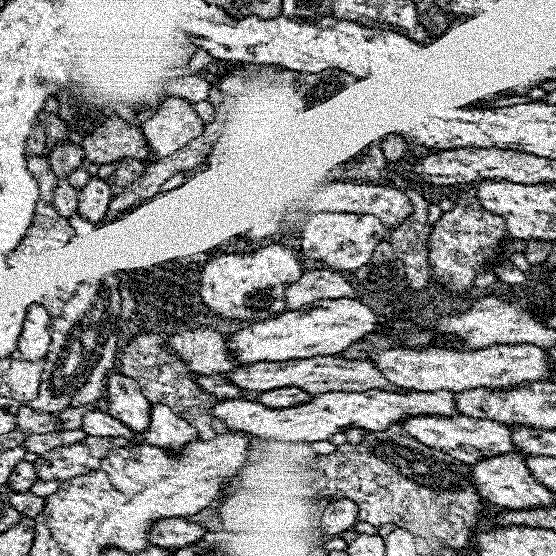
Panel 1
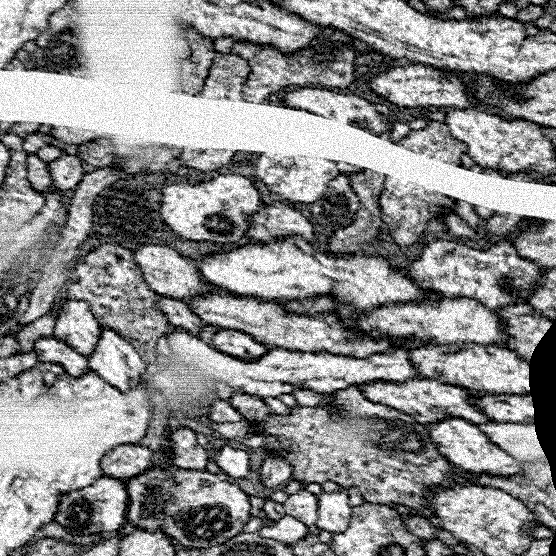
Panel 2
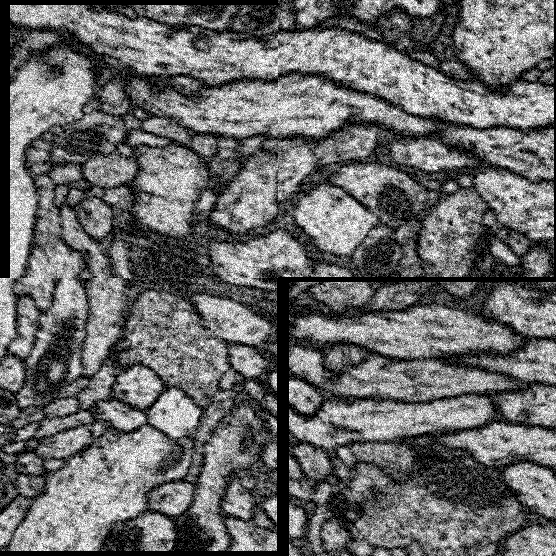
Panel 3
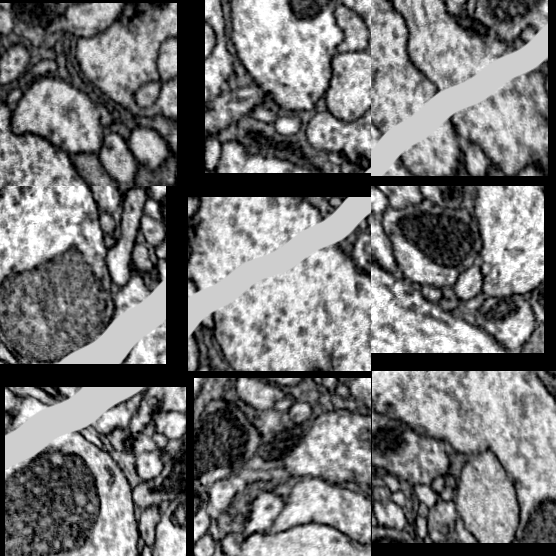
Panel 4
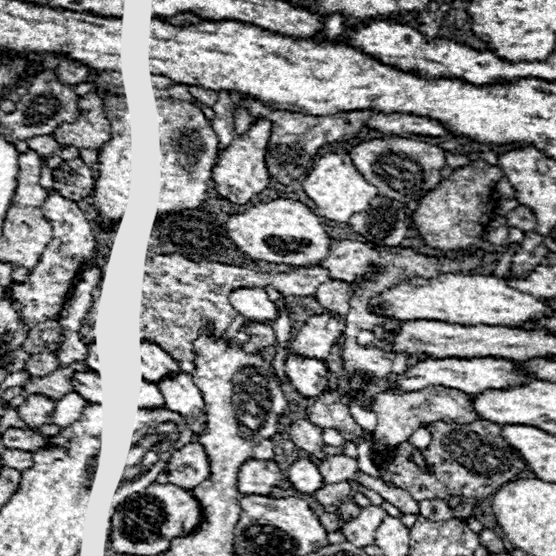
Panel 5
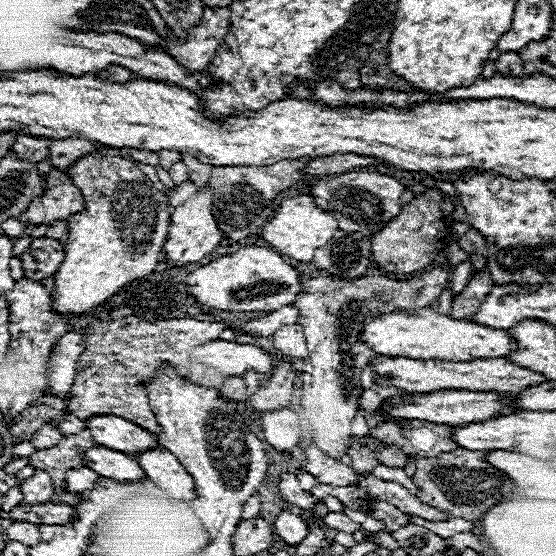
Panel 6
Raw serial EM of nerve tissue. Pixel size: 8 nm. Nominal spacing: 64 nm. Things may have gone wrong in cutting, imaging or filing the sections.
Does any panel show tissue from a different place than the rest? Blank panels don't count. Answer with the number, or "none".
4

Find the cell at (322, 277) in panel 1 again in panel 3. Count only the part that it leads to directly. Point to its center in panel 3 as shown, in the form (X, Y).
(341, 288)

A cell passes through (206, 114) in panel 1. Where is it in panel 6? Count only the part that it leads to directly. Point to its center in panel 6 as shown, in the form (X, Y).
(150, 158)

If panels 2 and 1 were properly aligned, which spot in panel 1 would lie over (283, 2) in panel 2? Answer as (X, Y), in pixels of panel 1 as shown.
(292, 60)

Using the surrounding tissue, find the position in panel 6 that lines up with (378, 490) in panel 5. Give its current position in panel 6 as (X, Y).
(356, 528)

